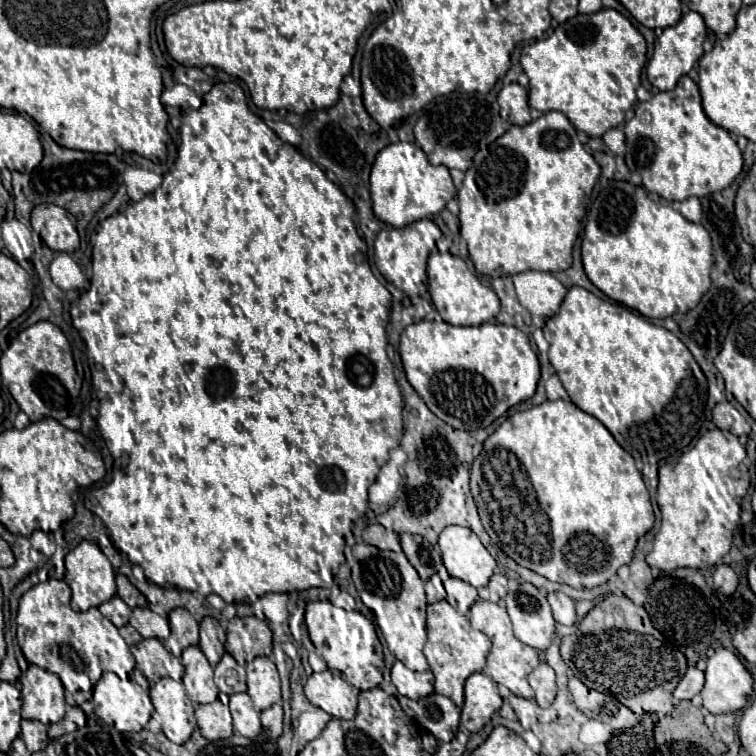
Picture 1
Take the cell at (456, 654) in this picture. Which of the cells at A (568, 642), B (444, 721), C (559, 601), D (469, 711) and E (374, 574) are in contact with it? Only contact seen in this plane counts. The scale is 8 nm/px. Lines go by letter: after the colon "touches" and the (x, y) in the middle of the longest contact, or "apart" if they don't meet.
A: apart
B: touches (448, 697)
C: apart
D: touches (463, 687)
E: touches (426, 638)

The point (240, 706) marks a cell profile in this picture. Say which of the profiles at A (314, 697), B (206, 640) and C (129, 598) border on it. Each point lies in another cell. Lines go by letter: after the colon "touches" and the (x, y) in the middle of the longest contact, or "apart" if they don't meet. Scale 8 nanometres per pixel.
A: apart
B: apart
C: apart

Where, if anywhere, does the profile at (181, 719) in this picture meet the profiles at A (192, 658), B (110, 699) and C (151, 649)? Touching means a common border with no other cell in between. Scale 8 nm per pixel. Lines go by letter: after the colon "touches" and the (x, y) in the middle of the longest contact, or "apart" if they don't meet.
A: touches (187, 694)
B: touches (152, 706)
C: touches (168, 677)

